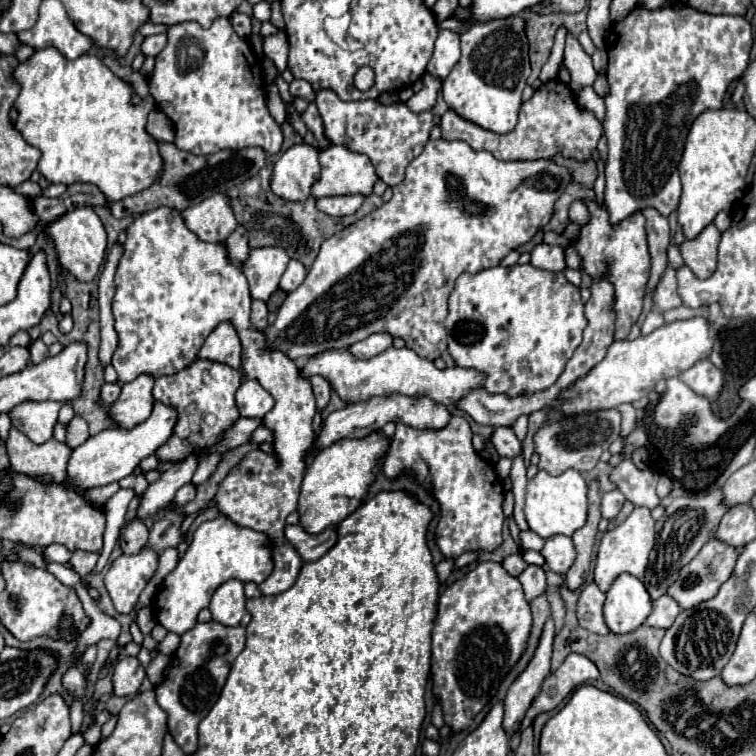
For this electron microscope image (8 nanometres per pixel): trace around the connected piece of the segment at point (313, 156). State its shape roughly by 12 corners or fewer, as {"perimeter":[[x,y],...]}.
{"perimeter":[[293,145],[273,167],[271,191],[307,201],[319,181],[317,151]]}

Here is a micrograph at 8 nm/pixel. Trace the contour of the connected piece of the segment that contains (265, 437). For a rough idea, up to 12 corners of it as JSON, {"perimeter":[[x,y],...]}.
{"perimeter":[[259,427],[251,441],[273,443],[275,433],[267,427]]}

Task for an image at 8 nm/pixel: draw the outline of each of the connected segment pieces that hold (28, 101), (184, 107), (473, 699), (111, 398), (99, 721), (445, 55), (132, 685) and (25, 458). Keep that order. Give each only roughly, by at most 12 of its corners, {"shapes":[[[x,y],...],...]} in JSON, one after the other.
{"shapes":[[[97,55],[19,63],[49,183],[115,203],[161,179],[133,85]],[[227,17],[171,25],[149,75],[195,155],[283,135]],[[479,561],[441,591],[433,697],[453,733],[533,627],[521,583]],[[119,383],[101,387],[101,405],[113,405],[121,393]],[[107,711],[93,717],[83,731],[87,745],[101,741],[101,727],[111,715]],[[439,31],[427,71],[445,79],[461,57],[459,35]],[[137,657],[113,667],[113,695],[131,697],[139,691],[145,669]],[[11,427],[11,467],[47,483],[65,481],[69,445],[35,445]]]}

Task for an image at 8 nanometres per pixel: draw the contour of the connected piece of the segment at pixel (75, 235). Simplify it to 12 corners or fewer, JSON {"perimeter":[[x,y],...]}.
{"perimeter":[[75,207],[41,231],[59,265],[89,283],[107,235],[91,207]]}

